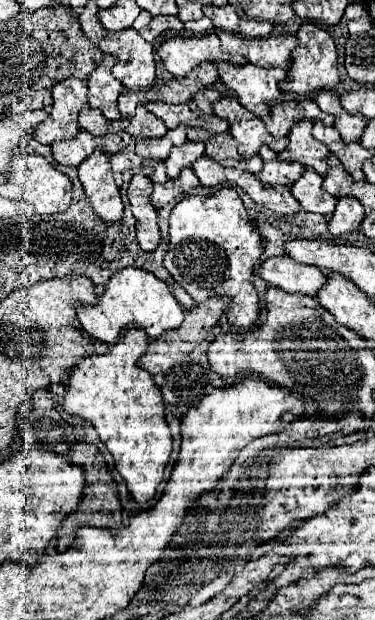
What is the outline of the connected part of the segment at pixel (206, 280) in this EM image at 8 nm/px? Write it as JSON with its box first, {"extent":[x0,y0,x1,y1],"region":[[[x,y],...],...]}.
{"extent":[163,188,265,328],"region":[[[221,188],[211,196],[189,196],[173,208],[169,226],[171,242],[163,266],[175,282],[183,286],[195,302],[205,302],[213,296],[229,296],[233,302],[241,304],[241,326],[251,328],[261,314],[253,284],[253,266],[265,252],[265,246],[239,194],[233,188]]]}

